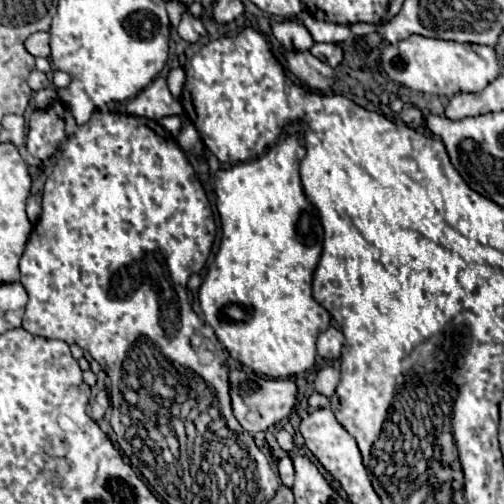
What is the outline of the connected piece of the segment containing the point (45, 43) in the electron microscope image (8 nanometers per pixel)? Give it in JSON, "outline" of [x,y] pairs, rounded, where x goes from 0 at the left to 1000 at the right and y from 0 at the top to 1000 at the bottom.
{"outline":[[[69,63],[54,75],[50,95],[65,111],[85,111],[97,115],[97,67],[93,63]]]}

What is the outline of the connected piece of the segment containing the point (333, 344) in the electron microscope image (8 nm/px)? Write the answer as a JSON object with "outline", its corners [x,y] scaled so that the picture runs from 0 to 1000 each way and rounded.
{"outline":[[[649,651],[629,671],[629,702],[645,714],[669,714],[681,687],[681,663],[669,651]]]}

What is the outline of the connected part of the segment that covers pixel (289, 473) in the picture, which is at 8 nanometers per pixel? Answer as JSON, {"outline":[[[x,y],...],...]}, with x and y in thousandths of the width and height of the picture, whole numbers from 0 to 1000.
{"outline":[[[565,905],[565,909],[558,909],[554,913],[554,921],[550,921],[550,929],[554,929],[554,944],[558,944],[558,956],[565,960],[565,964],[581,964],[581,921],[577,921],[577,909],[573,905]]]}

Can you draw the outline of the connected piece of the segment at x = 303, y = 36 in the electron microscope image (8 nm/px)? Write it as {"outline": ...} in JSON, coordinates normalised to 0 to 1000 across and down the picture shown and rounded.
{"outline":[[[565,40],[542,48],[542,71],[565,103],[609,103],[625,83],[609,56],[589,40]]]}

